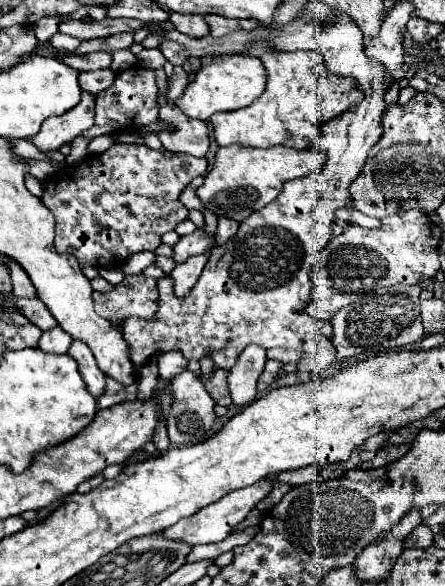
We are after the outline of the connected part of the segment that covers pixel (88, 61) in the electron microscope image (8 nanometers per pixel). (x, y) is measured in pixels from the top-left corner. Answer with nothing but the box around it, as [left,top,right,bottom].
[64,52,112,70]

